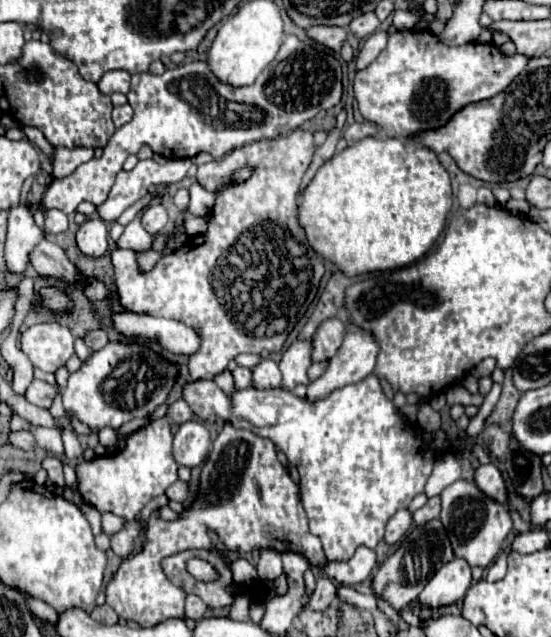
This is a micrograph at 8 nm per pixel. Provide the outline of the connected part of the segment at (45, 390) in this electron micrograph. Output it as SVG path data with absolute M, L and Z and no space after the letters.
M33 380L25 392L25 398L35 406L51 408L51 402L53 402L53 396L57 394L57 390L59 390L57 386L51 386L41 380Z

